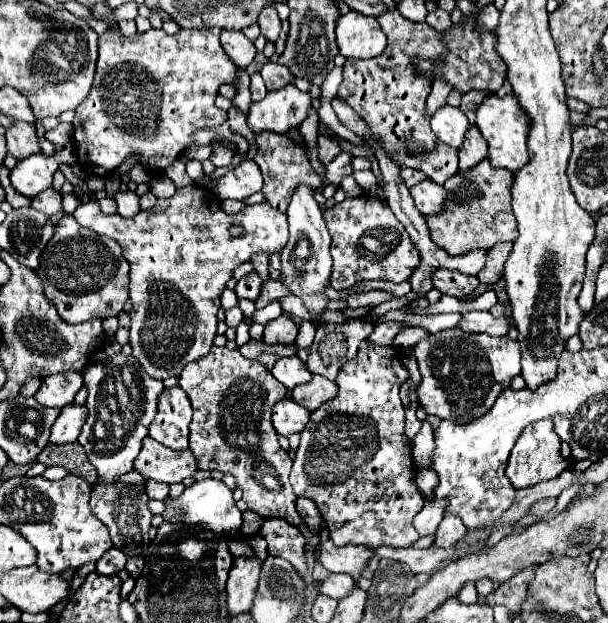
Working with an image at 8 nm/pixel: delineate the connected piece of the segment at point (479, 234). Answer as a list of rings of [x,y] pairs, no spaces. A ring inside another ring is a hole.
[[[488,159],[478,167],[472,167],[472,171],[458,171],[452,175],[444,183],[444,189],[448,191],[448,209],[438,217],[426,217],[432,241],[450,255],[462,255],[472,249],[490,249],[500,241],[514,241],[518,229],[510,205],[510,187],[512,173],[508,169],[490,167]]]

